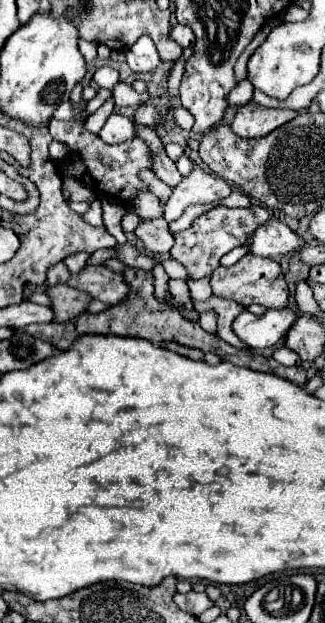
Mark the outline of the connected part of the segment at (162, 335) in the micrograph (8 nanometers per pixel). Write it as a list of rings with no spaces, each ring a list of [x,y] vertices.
[[[126,268],[122,272],[124,280],[128,282],[128,300],[124,300],[122,304],[116,304],[116,306],[110,306],[108,310],[100,312],[100,314],[84,314],[84,316],[76,316],[76,320],[66,320],[62,324],[58,322],[48,322],[48,324],[36,324],[36,326],[28,326],[24,330],[16,330],[16,332],[26,332],[26,334],[32,334],[36,338],[42,338],[42,340],[48,340],[54,348],[58,350],[66,350],[72,346],[72,342],[80,336],[80,334],[116,334],[116,336],[134,336],[134,338],[144,338],[144,340],[150,340],[152,344],[160,344],[160,342],[178,342],[178,344],[184,344],[184,346],[190,346],[190,348],[198,348],[202,352],[214,352],[218,356],[224,356],[224,360],[236,364],[236,366],[244,366],[244,368],[252,368],[252,370],[258,370],[258,372],[270,372],[270,374],[276,374],[292,384],[298,384],[300,388],[306,386],[308,378],[306,378],[306,370],[302,366],[294,366],[294,368],[284,368],[280,366],[274,358],[264,358],[264,356],[256,356],[252,358],[250,350],[242,350],[242,348],[234,348],[230,344],[226,344],[222,338],[214,336],[214,334],[208,334],[206,330],[200,328],[198,322],[192,322],[188,318],[184,318],[180,314],[180,310],[176,306],[172,306],[172,302],[164,300],[156,300],[154,296],[154,276],[152,272],[146,272],[146,270],[136,270],[136,268]]]

